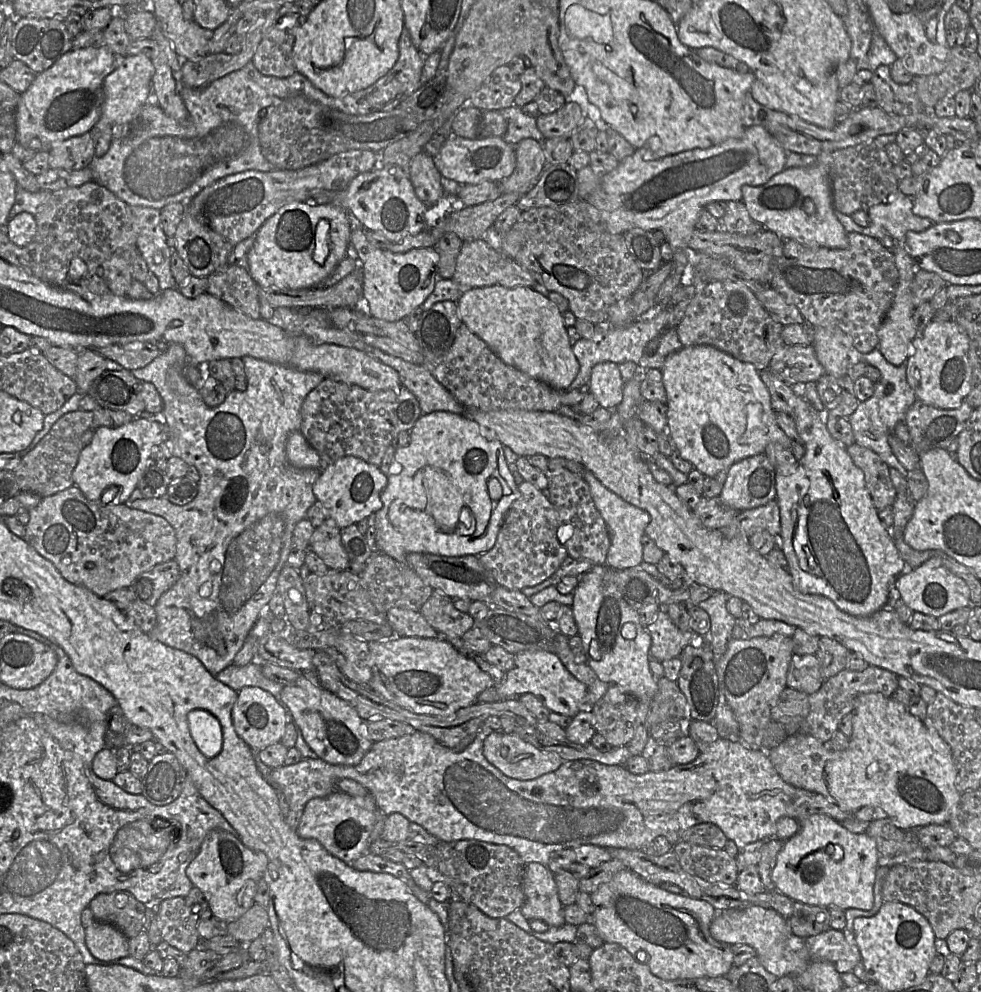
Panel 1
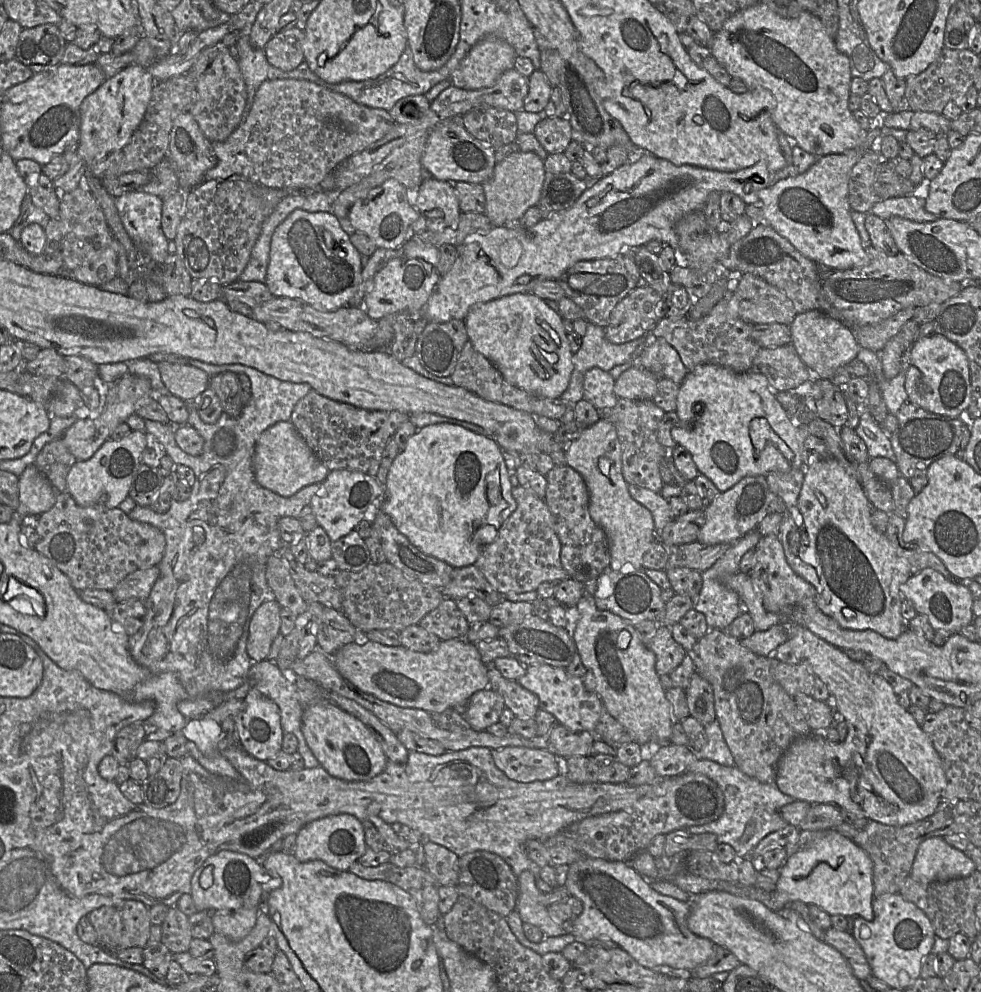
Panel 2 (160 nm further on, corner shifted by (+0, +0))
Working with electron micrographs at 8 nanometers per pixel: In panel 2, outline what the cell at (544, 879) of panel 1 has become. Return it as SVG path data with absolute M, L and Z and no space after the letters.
M583 856L569 865L564 886L570 896L582 902L583 912L571 922L557 923L539 902L541 892L534 875L523 871L518 877L515 909L522 922L538 927L547 937L572 934L579 942L609 939L638 964L651 970L689 973L714 954L715 944L693 934L687 927L691 904L656 892L628 862Z

